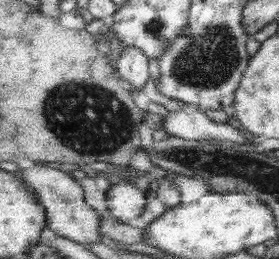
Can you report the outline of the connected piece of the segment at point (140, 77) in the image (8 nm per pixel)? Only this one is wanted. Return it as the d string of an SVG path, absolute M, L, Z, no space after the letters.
M122 44L122 50L115 65L125 84L129 83L132 88L142 89L151 78L149 60L144 50Z

